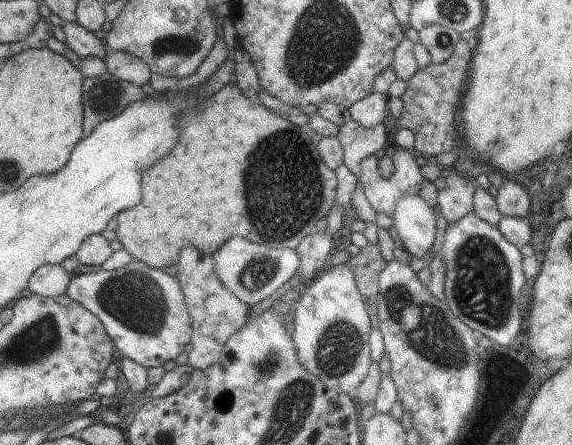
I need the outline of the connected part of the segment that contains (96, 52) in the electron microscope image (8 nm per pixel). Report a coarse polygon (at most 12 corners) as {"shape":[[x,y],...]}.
{"shape":[[63,21],[65,45],[81,60],[107,57],[103,35]]}

